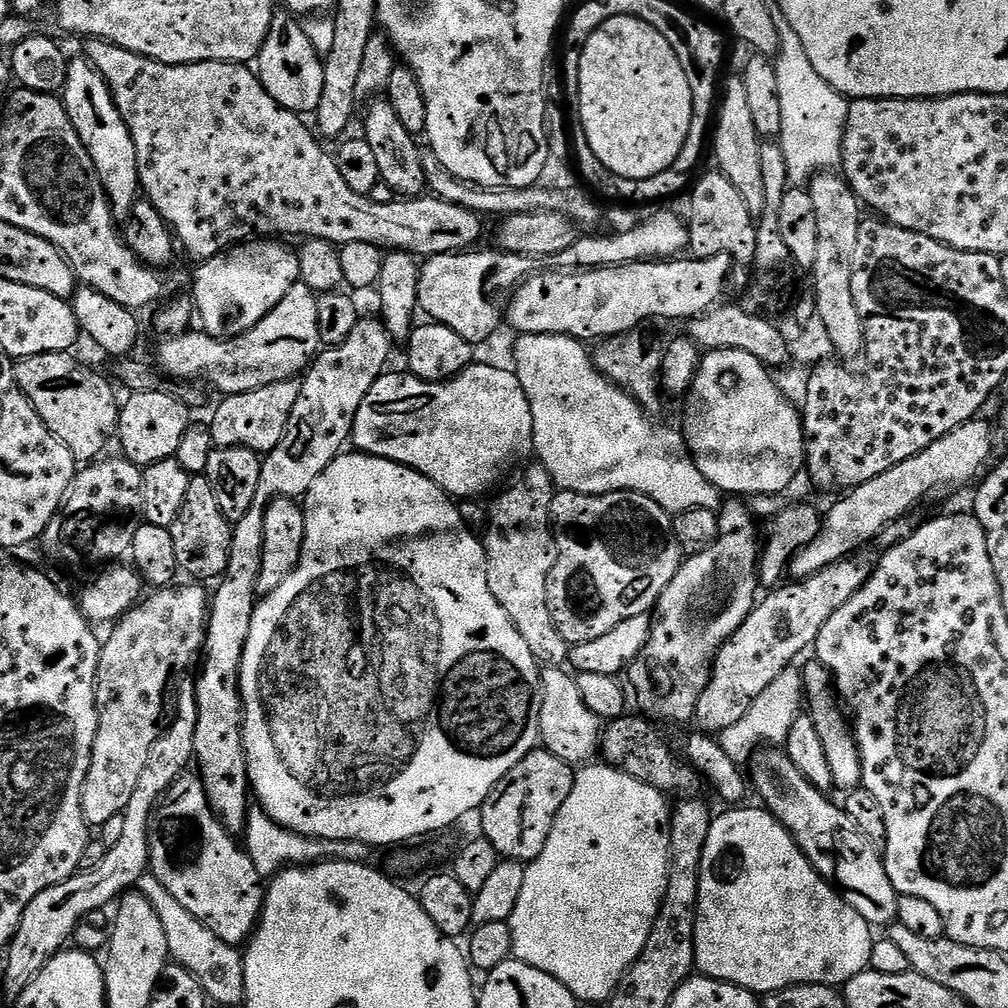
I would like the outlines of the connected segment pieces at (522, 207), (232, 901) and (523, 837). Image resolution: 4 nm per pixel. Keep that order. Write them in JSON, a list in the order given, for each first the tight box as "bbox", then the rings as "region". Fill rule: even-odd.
[{"bbox":[420,148,602,230],"region":[[[430,148],[423,149],[420,153],[422,158],[423,173],[426,174],[427,189],[440,200],[450,202],[452,205],[460,205],[464,209],[470,209],[481,216],[500,216],[507,218],[514,214],[554,212],[561,213],[572,223],[581,229],[592,230],[602,220],[601,210],[592,202],[593,197],[583,188],[544,188],[542,184],[535,184],[528,188],[484,188],[474,182],[466,182],[450,174],[446,166],[438,161],[438,156]]]},{"bbox":[148,774,265,946],"region":[[[185,774],[172,785],[171,795],[176,795],[173,800],[165,799],[157,807],[148,837],[150,842],[150,875],[159,884],[166,886],[166,890],[194,914],[222,942],[233,946],[247,945],[251,935],[256,931],[260,922],[260,912],[264,909],[265,885],[262,883],[254,862],[248,857],[247,852],[238,843],[237,837],[228,832],[226,826],[216,816],[214,810],[207,801],[204,793],[203,782],[199,775]]]},{"bbox":[478,750,576,862],"region":[[[537,750],[526,754],[510,774],[506,774],[490,790],[490,794],[484,799],[478,809],[480,816],[480,828],[483,839],[489,840],[494,850],[505,860],[519,860],[530,862],[542,854],[542,846],[546,846],[546,838],[554,826],[554,818],[558,818],[558,810],[562,810],[562,802],[570,798],[570,790],[576,781],[576,772],[573,765],[562,762],[562,758],[554,758],[554,754]]]}]

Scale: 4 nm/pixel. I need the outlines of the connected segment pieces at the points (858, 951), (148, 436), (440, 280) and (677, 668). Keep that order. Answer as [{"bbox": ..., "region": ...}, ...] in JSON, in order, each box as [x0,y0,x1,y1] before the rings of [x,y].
[{"bbox":[696,806,874,994],"region":[[[732,806],[713,819],[710,826],[710,834],[706,834],[706,850],[702,850],[702,866],[700,867],[700,889],[698,890],[698,906],[696,907],[696,968],[699,969],[703,975],[707,976],[709,980],[721,980],[727,984],[733,984],[739,988],[744,988],[748,992],[754,992],[757,994],[767,994],[769,992],[777,992],[783,988],[788,988],[792,984],[831,984],[833,986],[843,986],[847,984],[850,978],[854,978],[859,972],[865,971],[868,968],[870,962],[870,950],[874,943],[873,925],[866,922],[866,918],[862,918],[862,914],[858,914],[858,910],[854,910],[854,906],[850,906],[844,899],[841,898],[839,892],[832,887],[828,881],[824,880],[816,873],[816,867],[804,857],[804,852],[794,842],[794,838],[786,830],[786,826],[782,826],[782,822],[778,822],[772,817],[772,813],[765,810],[763,807],[757,806],[757,808],[748,808],[749,806]]]},{"bbox":[118,392,194,466],"region":[[[133,392],[120,405],[120,423],[118,441],[123,459],[132,464],[147,466],[154,462],[171,460],[175,457],[178,446],[186,430],[194,423],[193,409],[188,407],[179,395],[167,392]]]},{"bbox":[418,250,533,346],"region":[[[465,250],[463,252],[451,252],[441,256],[427,257],[420,264],[420,277],[418,278],[418,308],[424,312],[429,321],[442,326],[450,326],[454,334],[462,334],[466,342],[473,346],[484,344],[496,331],[506,316],[507,298],[529,276],[533,275],[533,261],[526,256],[519,256],[513,252],[476,252],[480,250]]]},{"bbox":[634,499,762,724],"region":[[[729,499],[729,504],[724,509],[719,509],[720,536],[706,550],[698,554],[688,556],[674,574],[670,586],[660,595],[660,600],[654,609],[652,633],[642,650],[639,663],[644,664],[644,676],[648,681],[644,688],[634,692],[634,704],[636,704],[645,717],[653,721],[673,720],[680,724],[683,720],[691,721],[696,715],[696,703],[706,690],[708,679],[712,676],[712,662],[716,653],[724,643],[746,622],[746,618],[752,613],[758,603],[756,591],[761,591],[760,583],[760,554],[762,551],[762,532],[756,529],[757,517],[743,499]]]}]

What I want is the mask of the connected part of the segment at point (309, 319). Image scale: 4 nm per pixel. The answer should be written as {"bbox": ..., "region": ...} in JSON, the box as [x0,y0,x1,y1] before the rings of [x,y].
{"bbox":[160,282,322,396],"region":[[[303,282],[292,284],[290,290],[286,290],[286,298],[282,298],[282,302],[278,302],[278,306],[274,306],[274,310],[270,310],[270,314],[266,314],[258,326],[246,330],[241,336],[217,338],[203,330],[189,330],[161,339],[160,364],[165,369],[160,368],[169,377],[188,380],[184,382],[205,380],[224,396],[253,392],[274,382],[299,377],[322,348],[317,295]]]}

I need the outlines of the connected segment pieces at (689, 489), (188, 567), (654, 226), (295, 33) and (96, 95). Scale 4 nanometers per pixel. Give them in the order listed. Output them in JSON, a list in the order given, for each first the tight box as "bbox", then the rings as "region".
[{"bbox":[512,334,717,514],"region":[[[523,334],[515,337],[512,356],[516,359],[514,371],[526,390],[530,402],[530,414],[534,418],[534,456],[552,476],[552,483],[565,492],[581,492],[601,496],[607,492],[637,492],[649,496],[669,514],[678,514],[685,508],[715,509],[717,489],[709,485],[702,470],[698,470],[683,435],[672,428],[655,424],[624,389],[607,380],[594,367],[593,357],[581,341],[572,336],[558,334]]]},{"bbox":[172,475,233,582],"region":[[[207,475],[192,476],[190,486],[186,490],[186,502],[178,512],[178,518],[172,523],[174,550],[178,553],[180,572],[189,572],[196,582],[215,581],[224,575],[230,562],[230,544],[232,542],[233,521],[222,514],[222,506],[218,506],[218,497],[214,495],[214,486],[210,486]]]},{"bbox":[554,212,688,270],"region":[[[656,212],[649,220],[641,219],[628,231],[613,231],[610,236],[581,235],[562,254],[554,257],[554,264],[560,270],[587,270],[609,268],[623,264],[639,264],[641,260],[670,260],[681,255],[688,248],[688,226],[672,212]]]},{"bbox":[258,14,324,114],"region":[[[292,14],[273,15],[272,25],[266,34],[266,42],[258,57],[258,75],[262,86],[286,110],[297,114],[315,113],[322,98],[324,61],[310,46],[303,23]]]},{"bbox":[62,58,142,221],"region":[[[87,58],[69,59],[62,99],[74,130],[78,130],[78,138],[82,138],[82,146],[86,146],[86,154],[90,154],[98,170],[98,178],[108,195],[113,216],[117,221],[127,221],[132,213],[134,202],[142,194],[138,178],[138,154],[134,146],[134,138],[130,138],[130,130],[118,106],[112,101],[110,86],[93,66],[91,60]]]}]

